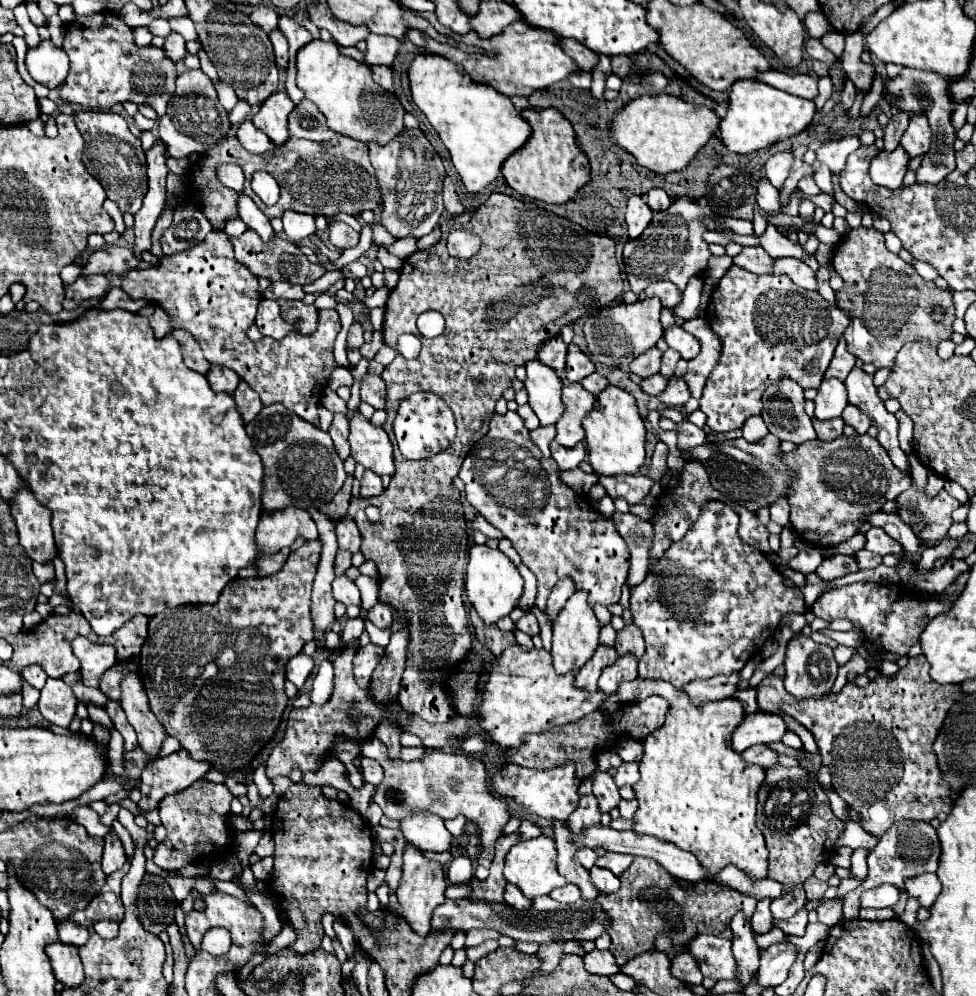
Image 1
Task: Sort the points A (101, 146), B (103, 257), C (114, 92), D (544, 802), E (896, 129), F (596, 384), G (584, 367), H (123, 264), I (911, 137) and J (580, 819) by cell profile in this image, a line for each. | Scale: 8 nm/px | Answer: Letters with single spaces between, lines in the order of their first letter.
A
B H
C
D
E
F
G
I
J

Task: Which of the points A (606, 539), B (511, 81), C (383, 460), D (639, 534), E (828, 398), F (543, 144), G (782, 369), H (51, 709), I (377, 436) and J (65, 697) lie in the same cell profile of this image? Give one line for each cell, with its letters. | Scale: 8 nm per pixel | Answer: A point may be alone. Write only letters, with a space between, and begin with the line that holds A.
A
B
C I
D
E
F
G
H J

